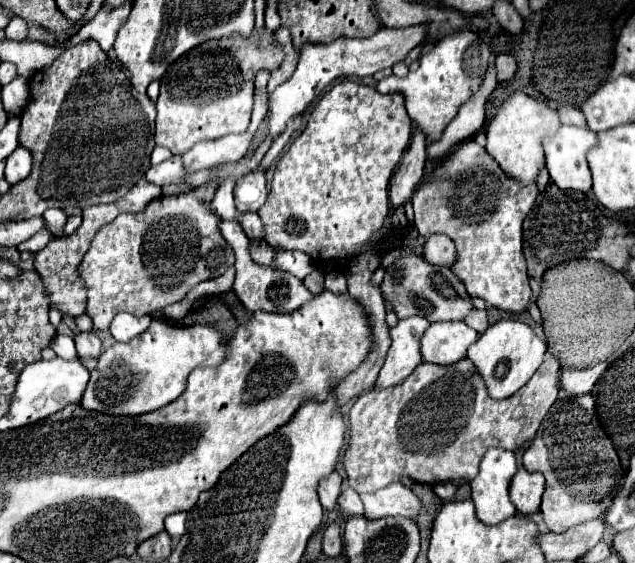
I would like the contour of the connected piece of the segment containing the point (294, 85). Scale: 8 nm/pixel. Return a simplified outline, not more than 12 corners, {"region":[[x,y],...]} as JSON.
{"region":[[425,25],[369,38],[305,43],[289,81],[269,97],[267,137],[339,77],[393,67]]}

